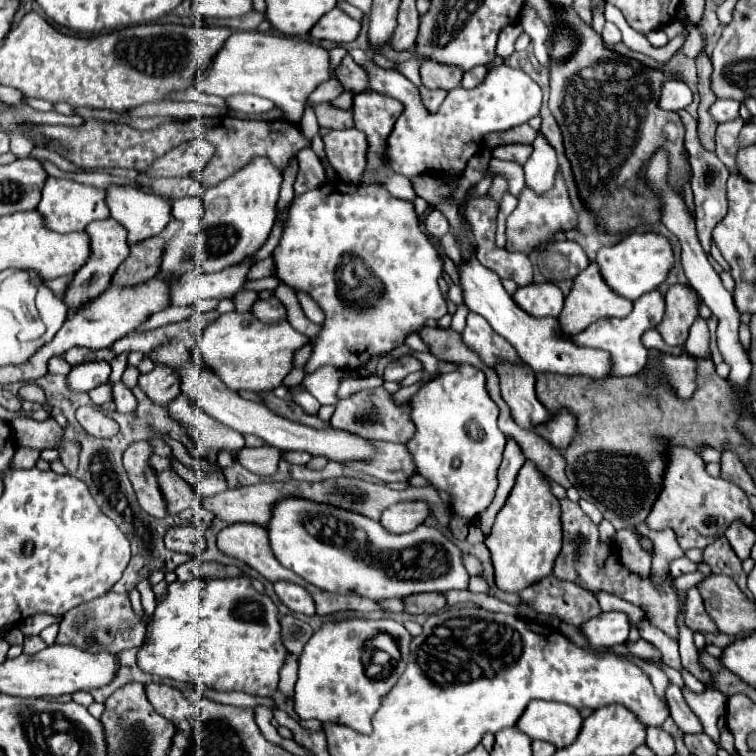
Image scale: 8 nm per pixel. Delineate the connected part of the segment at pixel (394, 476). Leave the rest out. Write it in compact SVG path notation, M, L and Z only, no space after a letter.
M369 440L373 446L377 446L377 454L365 464L361 462L345 462L345 466L375 476L385 482L407 482L411 474L415 474L415 466L411 462L411 456L405 450L405 444L393 444L393 442L377 442Z

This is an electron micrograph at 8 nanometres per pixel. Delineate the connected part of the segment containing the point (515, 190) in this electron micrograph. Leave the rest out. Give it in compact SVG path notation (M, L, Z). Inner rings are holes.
M491 158L489 160L489 168L493 174L503 176L509 184L509 192L519 196L521 188L525 186L525 176L523 176L523 166L511 160L499 160L499 158Z

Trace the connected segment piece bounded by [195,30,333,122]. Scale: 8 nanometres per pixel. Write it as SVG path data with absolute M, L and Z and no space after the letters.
M255 30L233 32L207 74L197 78L195 88L205 94L215 94L223 98L235 94L269 98L283 112L285 118L289 118L291 122L299 122L301 108L307 104L311 92L329 78L333 78L333 70L329 64L329 52L323 46L303 38L287 38Z

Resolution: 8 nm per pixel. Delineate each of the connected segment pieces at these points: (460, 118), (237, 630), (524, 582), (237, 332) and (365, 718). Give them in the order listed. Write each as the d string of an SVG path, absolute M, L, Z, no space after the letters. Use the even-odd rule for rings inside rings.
M349 50L353 60L367 68L369 84L375 92L393 96L403 104L403 112L395 122L395 128L387 140L391 170L407 178L415 178L427 170L431 172L463 172L467 160L479 150L481 138L489 132L509 130L539 114L541 88L523 72L511 66L491 66L485 80L471 88L455 88L447 94L439 112L431 114L421 102L419 90L397 70L385 70L375 66L363 50Z
M241 576L241 578L223 578L223 580L217 580L217 578L195 578L191 582L173 582L169 584L169 594L157 604L155 608L155 614L153 614L153 622L147 626L147 644L139 648L137 652L137 664L143 672L147 674L155 674L155 676L161 676L161 678L171 678L171 680L177 680L177 682L187 682L187 684L195 684L195 682L203 682L207 684L211 690L217 690L217 692L245 692L245 694L251 694L251 696L273 696L277 692L277 684L279 684L279 670L283 668L285 660L287 660L287 650L281 642L281 624L279 624L279 612L277 612L277 606L271 602L269 596L261 596L249 582L247 576Z
M525 462L517 482L497 514L493 530L485 540L495 566L495 582L505 592L519 592L553 572L553 562L561 550L561 506L551 492L549 480L537 470L537 464Z
M229 312L205 326L193 342L197 342L195 346L205 346L205 352L211 352L211 370L225 382L225 386L229 386L229 390L271 392L281 386L283 378L293 368L293 352L305 346L307 336L293 330L287 320L267 326L251 314Z
M347 618L341 622L325 622L321 628L311 636L311 640L305 644L303 654L299 658L299 678L295 684L295 712L299 714L301 720L317 718L321 722L339 722L345 726L351 726L353 730L361 734L371 732L371 716L381 704L381 696L385 696L399 680L399 676L405 672L407 658L409 658L409 644L413 636L407 632L407 628L391 618L383 620L371 620L371 618ZM375 632L389 632L393 640L397 642L399 658L389 656L387 652L373 648L371 638Z

